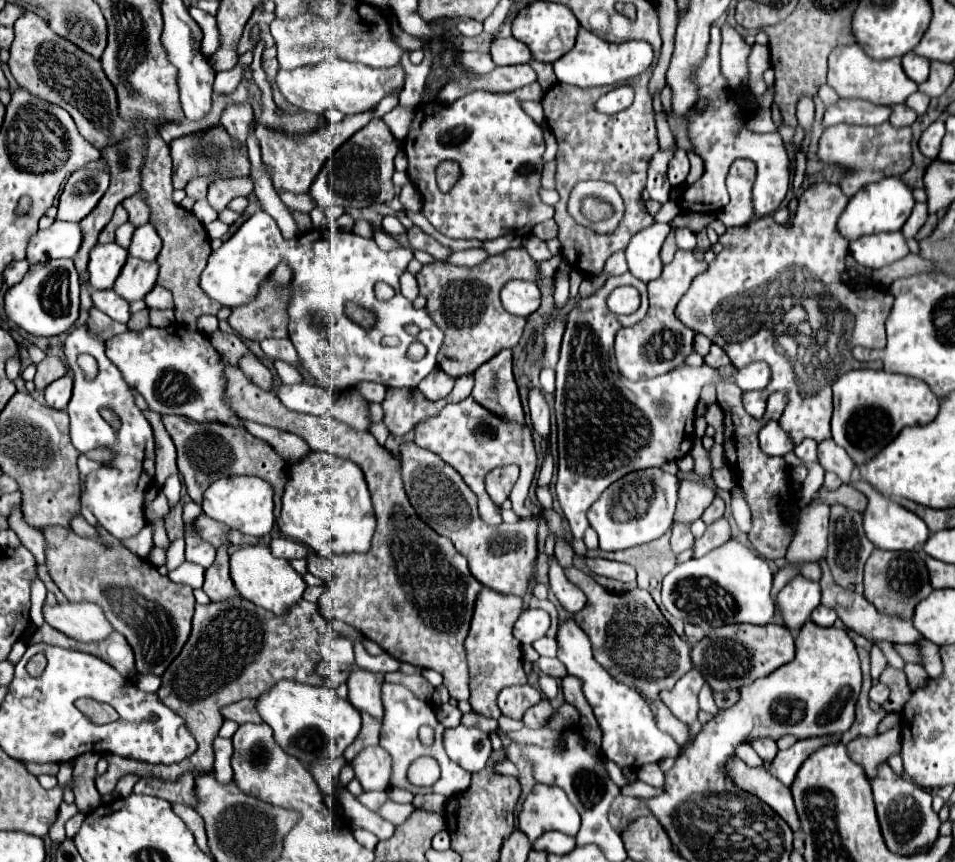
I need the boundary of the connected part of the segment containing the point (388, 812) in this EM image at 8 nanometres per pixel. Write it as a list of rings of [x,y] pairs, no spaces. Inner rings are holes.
[[[388,800],[388,802],[378,810],[378,814],[398,826],[398,824],[402,824],[402,822],[412,814],[414,808],[416,808],[414,804],[398,804],[398,802]]]

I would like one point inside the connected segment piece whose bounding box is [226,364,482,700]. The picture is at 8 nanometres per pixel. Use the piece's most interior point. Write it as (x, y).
(412, 593)

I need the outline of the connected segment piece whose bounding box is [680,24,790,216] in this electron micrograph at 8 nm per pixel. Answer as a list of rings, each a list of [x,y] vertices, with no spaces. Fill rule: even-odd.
[[[714,24],[710,30],[710,48],[706,50],[706,56],[701,61],[694,82],[696,86],[696,104],[686,114],[686,128],[688,138],[692,142],[692,150],[704,160],[704,174],[698,182],[694,182],[682,196],[682,210],[708,210],[718,212],[728,202],[728,190],[726,190],[726,174],[730,164],[736,158],[750,158],[758,166],[758,178],[754,182],[754,210],[756,216],[768,216],[774,214],[784,200],[790,184],[790,158],[786,152],[786,146],[778,132],[772,134],[756,134],[750,132],[748,122],[748,110],[746,102],[738,98],[738,94],[730,94],[728,80],[724,78],[720,68],[720,28]],[[698,104],[704,104],[704,108],[698,112]]]

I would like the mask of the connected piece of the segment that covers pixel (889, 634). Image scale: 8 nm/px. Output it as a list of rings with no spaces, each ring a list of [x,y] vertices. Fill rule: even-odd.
[[[824,568],[824,576],[820,580],[820,586],[822,586],[822,604],[828,606],[828,608],[832,608],[832,610],[836,610],[838,618],[846,624],[846,628],[850,628],[854,632],[860,632],[868,640],[874,640],[876,638],[876,640],[888,640],[888,642],[898,642],[898,644],[910,644],[910,642],[916,642],[916,640],[922,638],[922,634],[918,630],[914,630],[912,620],[902,620],[898,616],[878,614],[876,608],[864,596],[838,586],[828,572],[830,570]]]

